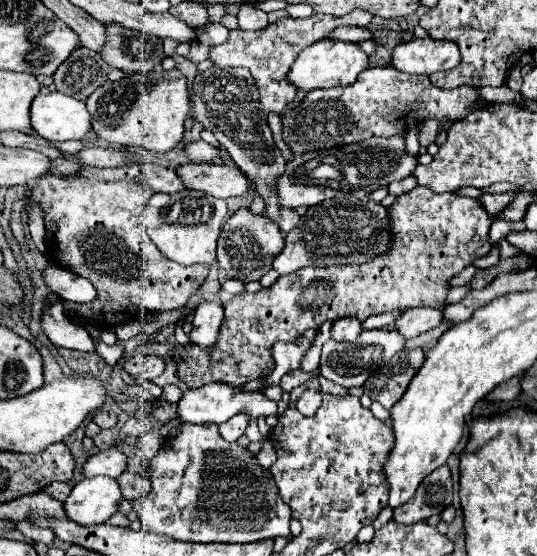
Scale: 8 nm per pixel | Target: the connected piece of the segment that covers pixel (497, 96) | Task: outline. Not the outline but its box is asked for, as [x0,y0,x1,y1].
[480,85,520,103]

